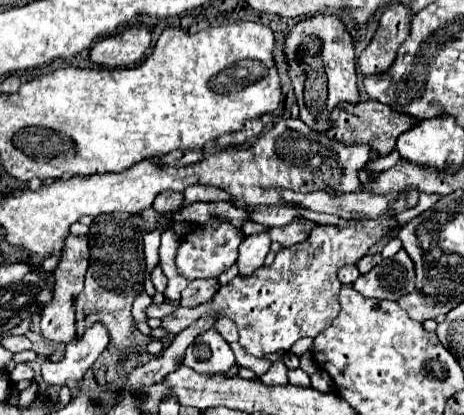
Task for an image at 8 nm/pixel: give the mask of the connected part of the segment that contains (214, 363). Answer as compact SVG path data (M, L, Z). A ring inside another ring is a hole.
M208 329L186 349L184 365L198 373L226 373L232 365L236 365L236 359L222 335L216 329Z

